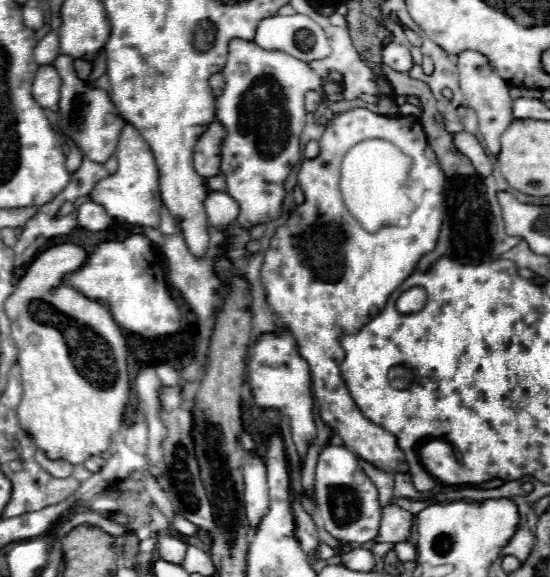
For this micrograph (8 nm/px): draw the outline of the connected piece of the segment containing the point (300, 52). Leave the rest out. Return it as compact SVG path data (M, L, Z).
M272 16L260 22L254 42L264 50L282 50L302 62L326 58L330 40L324 30L308 16Z

